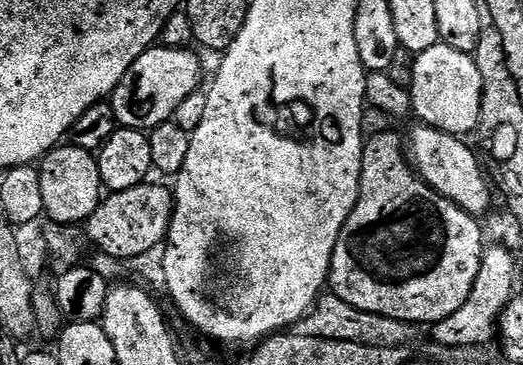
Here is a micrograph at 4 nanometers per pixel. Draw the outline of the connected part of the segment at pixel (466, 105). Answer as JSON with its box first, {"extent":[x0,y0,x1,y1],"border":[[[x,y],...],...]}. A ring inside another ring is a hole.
{"extent":[409,43,483,135],"border":[[[442,43],[429,47],[429,51],[416,56],[409,92],[414,116],[419,116],[422,124],[456,135],[474,134],[478,130],[483,80],[472,54],[453,51],[453,47]]]}

